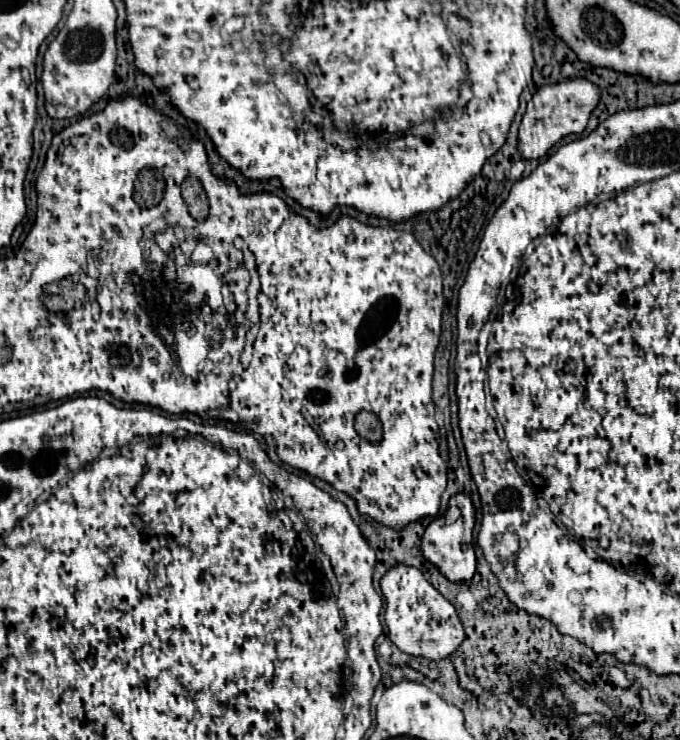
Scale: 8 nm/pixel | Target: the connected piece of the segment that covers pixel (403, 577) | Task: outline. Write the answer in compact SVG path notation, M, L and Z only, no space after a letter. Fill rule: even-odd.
M407 565L389 569L387 575L381 579L381 591L387 601L385 623L389 627L389 637L403 653L441 661L453 655L463 643L465 631L455 607L423 577L419 569Z

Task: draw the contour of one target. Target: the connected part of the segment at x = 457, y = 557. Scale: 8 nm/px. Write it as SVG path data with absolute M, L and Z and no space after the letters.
M457 493L449 499L455 507L459 507L461 517L455 523L447 523L445 517L437 517L429 523L423 533L421 551L425 559L429 559L449 581L469 581L475 573L475 551L473 551L473 527L475 527L475 507L465 493Z

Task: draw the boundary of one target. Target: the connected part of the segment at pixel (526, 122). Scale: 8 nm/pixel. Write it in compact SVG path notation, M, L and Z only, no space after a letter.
M569 79L541 87L533 95L533 111L527 111L523 115L523 123L519 127L521 155L525 159L541 159L563 137L573 133L583 133L599 101L601 101L601 89L587 79Z

